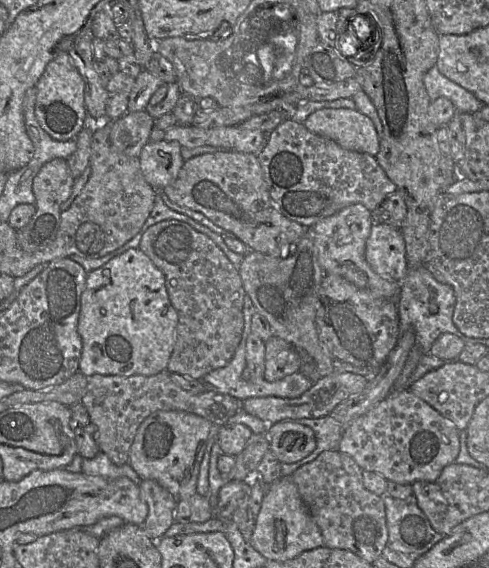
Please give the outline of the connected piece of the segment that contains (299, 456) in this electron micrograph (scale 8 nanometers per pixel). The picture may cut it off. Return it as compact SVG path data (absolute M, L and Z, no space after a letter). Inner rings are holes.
M295 420L269 423L266 432L270 451L281 463L298 462L308 456L316 447L313 430Z

